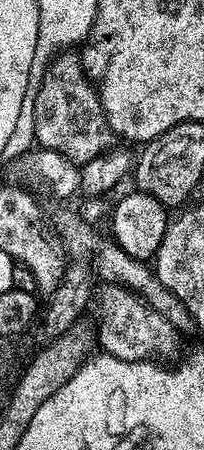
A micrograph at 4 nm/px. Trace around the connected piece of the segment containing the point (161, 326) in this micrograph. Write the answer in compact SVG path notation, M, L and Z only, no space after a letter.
M102 283L99 288L92 299L92 311L94 307L94 327L98 330L98 343L102 346L99 348L105 354L124 361L146 361L157 356L154 355L157 351L166 351L173 345L176 338L173 325L160 317L160 313L156 313L156 309L152 309L152 305L148 305L138 292L119 287L117 283Z

